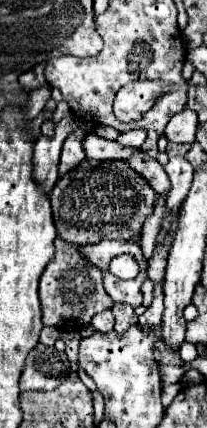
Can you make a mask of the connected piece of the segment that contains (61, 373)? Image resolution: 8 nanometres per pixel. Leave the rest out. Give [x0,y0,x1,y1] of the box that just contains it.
[20,344,70,390]

